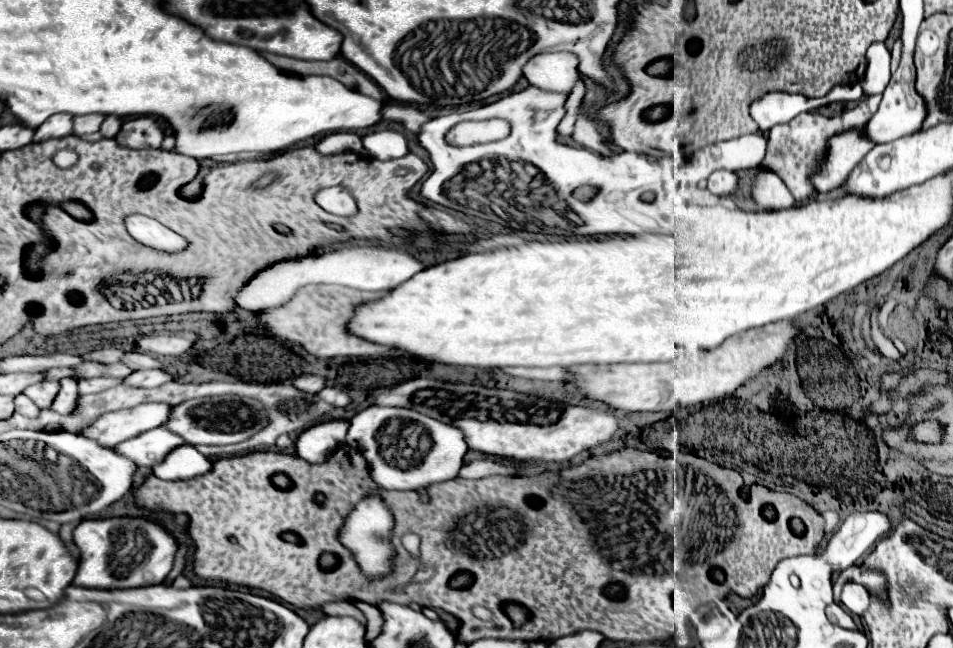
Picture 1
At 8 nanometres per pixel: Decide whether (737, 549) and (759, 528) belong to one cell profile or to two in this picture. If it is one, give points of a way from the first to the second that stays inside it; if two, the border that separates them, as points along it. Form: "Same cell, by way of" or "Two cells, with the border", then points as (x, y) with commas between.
Same cell, by way of (750, 540)

